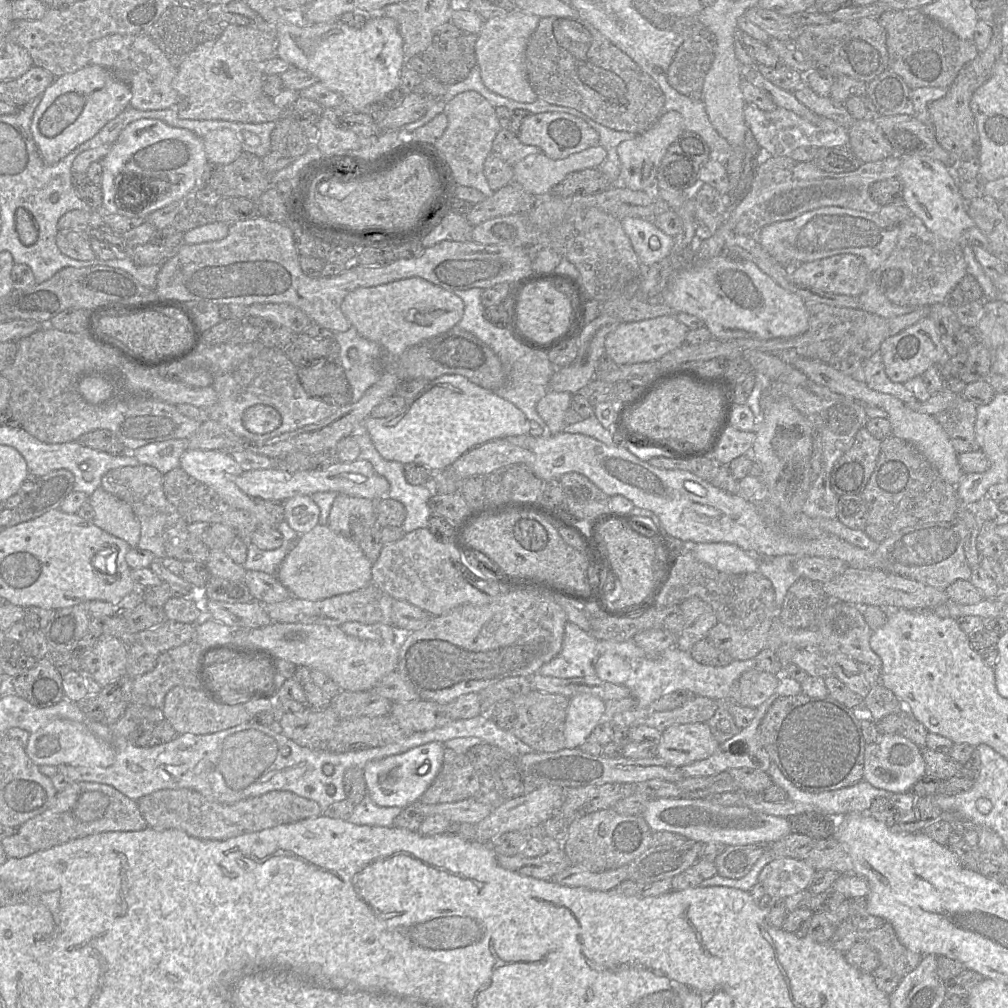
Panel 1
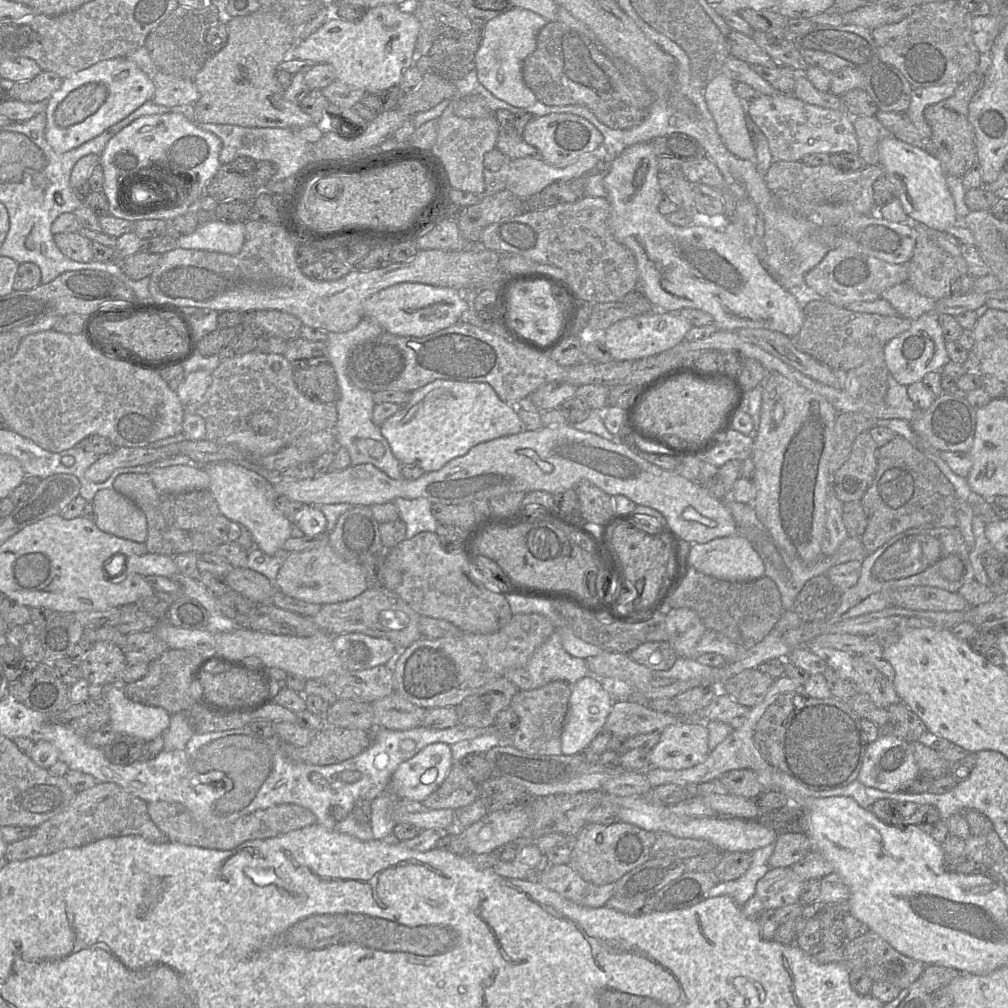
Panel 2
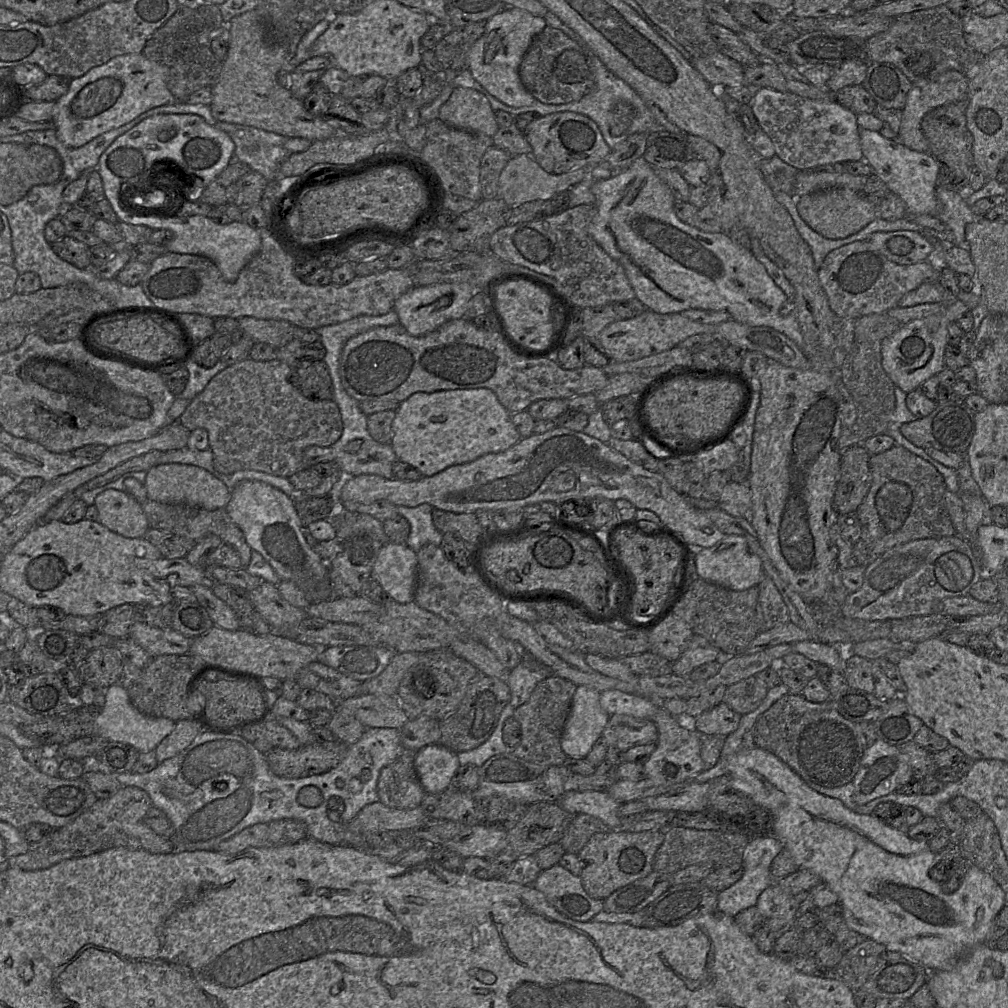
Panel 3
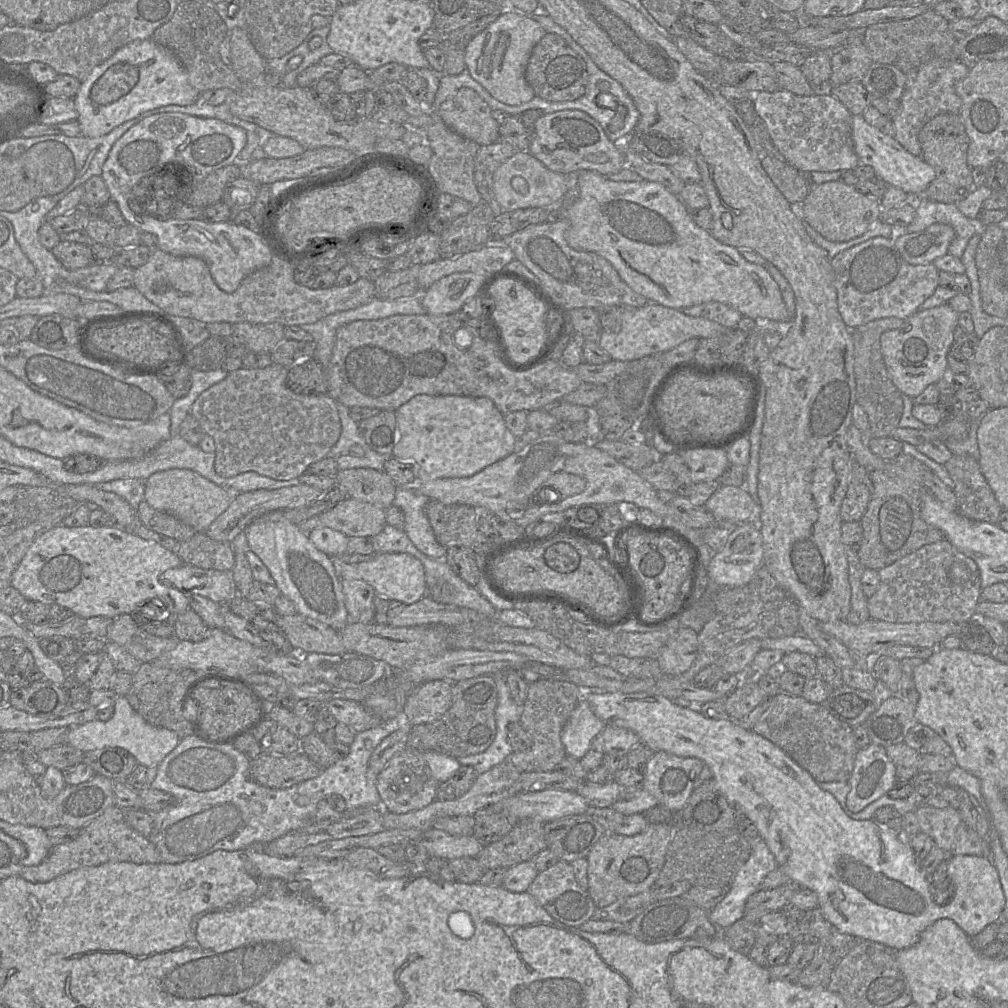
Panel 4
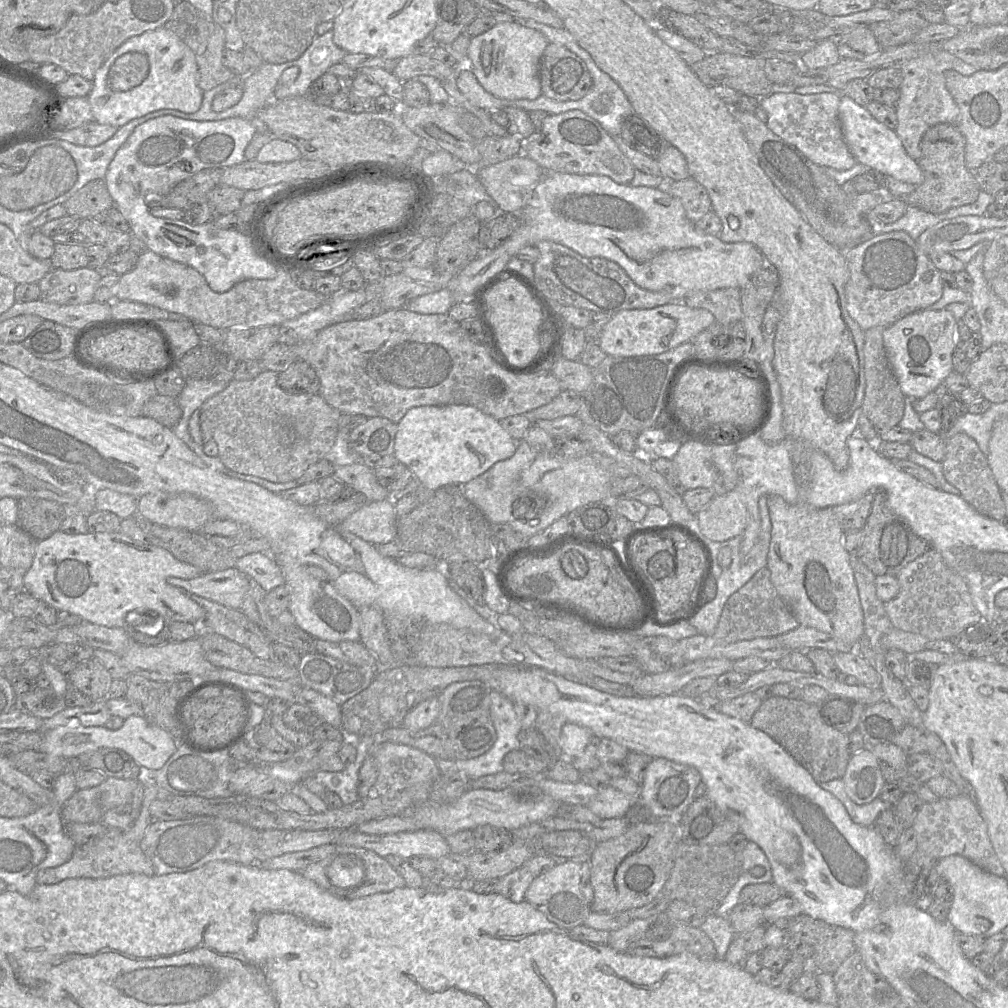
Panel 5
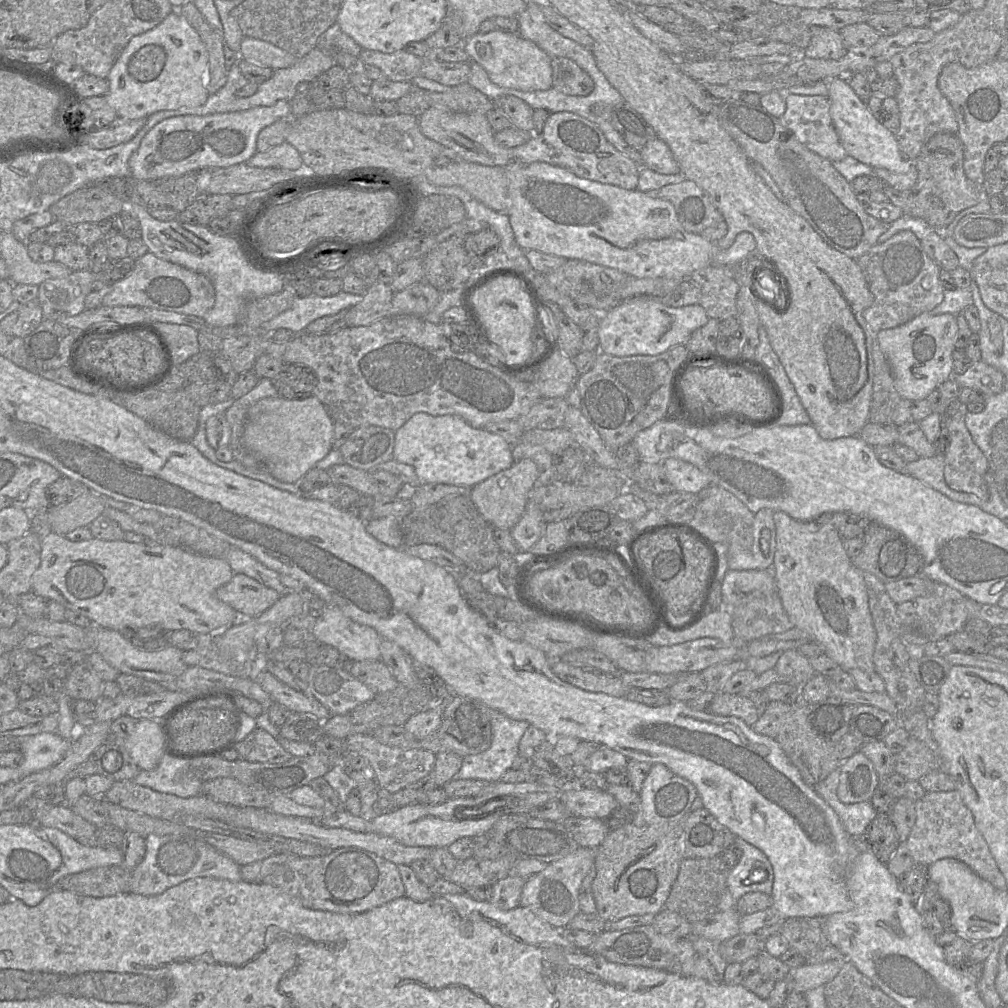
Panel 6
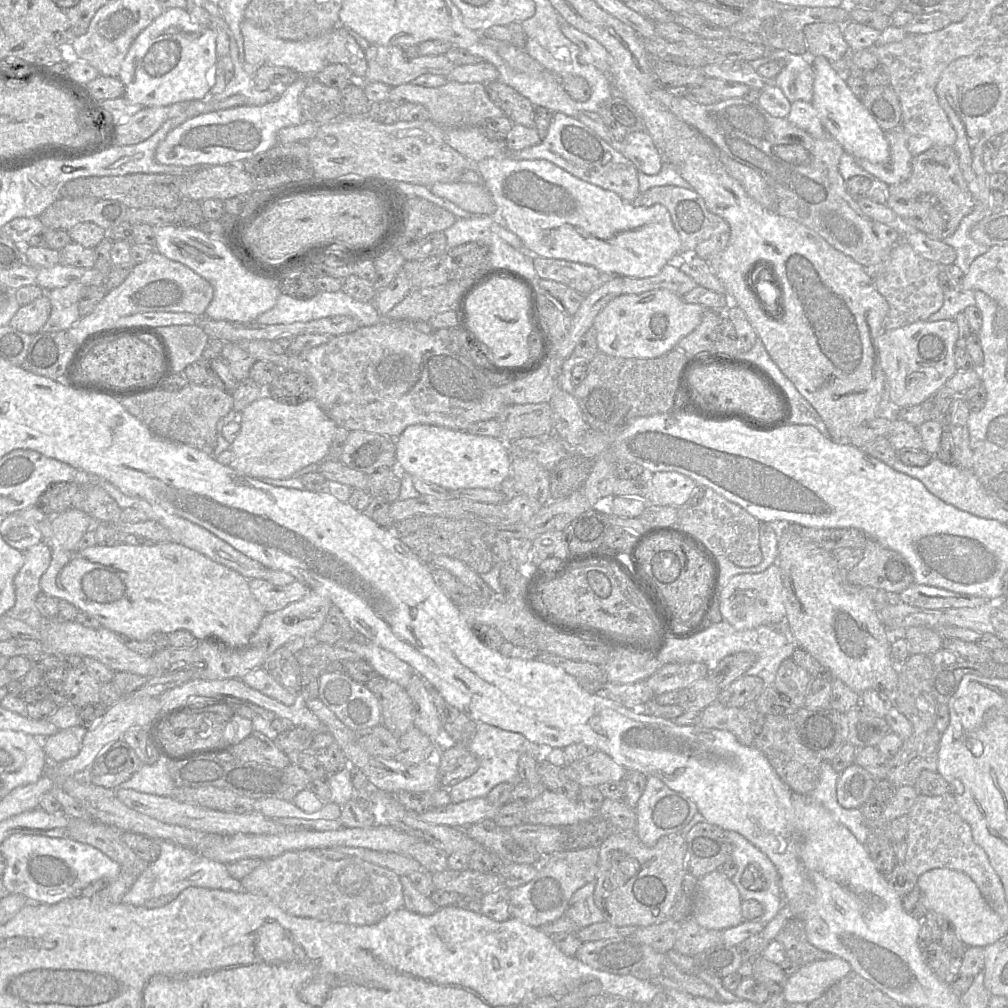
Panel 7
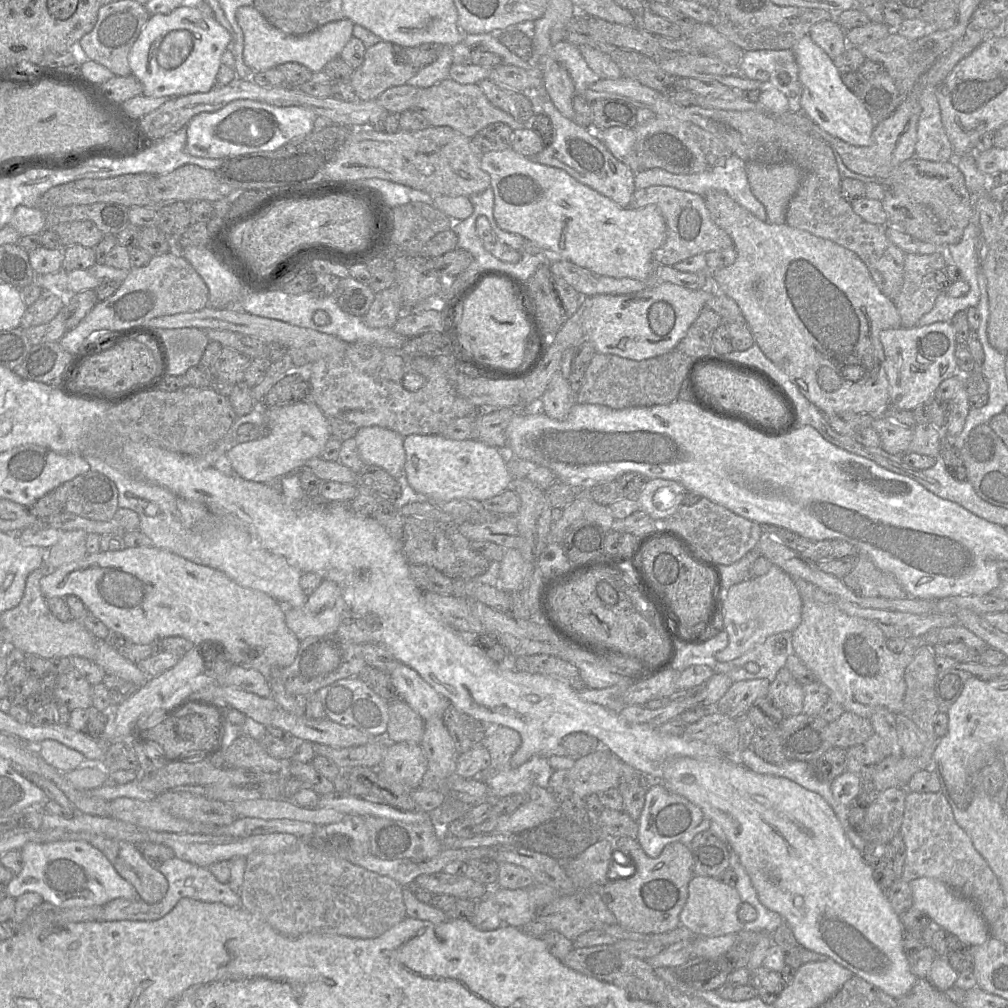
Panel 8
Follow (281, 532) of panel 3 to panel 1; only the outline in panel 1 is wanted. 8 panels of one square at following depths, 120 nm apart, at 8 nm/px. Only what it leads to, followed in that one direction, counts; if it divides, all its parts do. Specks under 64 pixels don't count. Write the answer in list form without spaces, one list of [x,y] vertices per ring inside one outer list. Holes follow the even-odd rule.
[[[187,449],[180,457],[180,468],[198,481],[215,490],[219,496],[231,507],[249,512],[257,522],[257,528],[271,529],[276,527],[276,520],[264,506],[254,498],[248,496],[235,483],[235,478],[244,470],[232,458],[231,454],[220,450]]]

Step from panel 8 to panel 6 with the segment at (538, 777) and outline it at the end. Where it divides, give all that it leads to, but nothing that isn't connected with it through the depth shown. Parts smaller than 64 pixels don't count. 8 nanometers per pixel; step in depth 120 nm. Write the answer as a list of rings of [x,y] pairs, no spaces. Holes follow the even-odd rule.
[[[495,709],[489,710],[489,719],[492,729],[492,744],[486,751],[468,755],[463,758],[462,766],[454,779],[458,780],[482,780],[488,783],[498,782],[504,772],[511,766],[519,755],[519,743],[529,723],[513,720]]]

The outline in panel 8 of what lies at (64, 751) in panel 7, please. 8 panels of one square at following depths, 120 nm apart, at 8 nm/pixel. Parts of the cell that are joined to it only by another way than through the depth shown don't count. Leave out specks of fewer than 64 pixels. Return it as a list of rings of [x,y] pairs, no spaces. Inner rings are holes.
[[[45,739],[34,746],[38,746],[38,753],[49,765],[62,773],[80,768],[87,760],[81,752],[54,739]]]

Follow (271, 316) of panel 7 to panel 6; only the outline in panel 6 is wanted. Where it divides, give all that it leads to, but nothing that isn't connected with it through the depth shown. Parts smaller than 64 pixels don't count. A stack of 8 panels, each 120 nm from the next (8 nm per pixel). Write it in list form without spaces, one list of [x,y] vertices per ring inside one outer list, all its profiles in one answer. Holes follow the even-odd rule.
[[[344,291],[328,297],[321,297],[313,293],[307,297],[295,297],[289,309],[264,322],[261,327],[268,332],[288,329],[301,334],[305,332],[311,322],[325,316],[335,315],[341,310],[349,309],[362,300],[362,295]]]

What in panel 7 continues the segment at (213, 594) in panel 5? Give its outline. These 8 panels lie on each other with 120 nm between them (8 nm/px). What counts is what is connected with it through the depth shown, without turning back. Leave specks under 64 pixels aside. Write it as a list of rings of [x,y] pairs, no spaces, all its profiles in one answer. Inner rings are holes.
[[[251,579],[249,587],[266,613],[281,610],[287,605],[301,600],[310,591],[298,581],[286,586],[278,586],[267,580]]]

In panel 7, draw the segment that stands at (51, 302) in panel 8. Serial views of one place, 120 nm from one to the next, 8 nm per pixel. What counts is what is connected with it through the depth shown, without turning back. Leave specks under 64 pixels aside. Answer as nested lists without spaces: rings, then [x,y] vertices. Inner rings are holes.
[[[44,293],[31,303],[20,306],[9,322],[9,326],[18,331],[35,335],[47,322],[51,313],[51,302]]]

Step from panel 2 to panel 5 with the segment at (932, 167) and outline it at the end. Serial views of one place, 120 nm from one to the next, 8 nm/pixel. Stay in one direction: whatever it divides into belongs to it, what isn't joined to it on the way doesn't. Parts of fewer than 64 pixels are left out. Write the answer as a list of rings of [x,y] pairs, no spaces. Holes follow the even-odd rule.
[[[840,94],[838,112],[844,139],[857,162],[916,186],[923,182],[924,174],[918,161],[908,155],[895,130],[877,121],[865,106],[845,95]]]

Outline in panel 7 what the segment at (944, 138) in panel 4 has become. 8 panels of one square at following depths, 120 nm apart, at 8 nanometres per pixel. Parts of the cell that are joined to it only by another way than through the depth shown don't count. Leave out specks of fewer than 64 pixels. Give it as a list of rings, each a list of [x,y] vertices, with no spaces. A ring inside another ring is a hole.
[[[933,146],[913,156],[910,177],[901,183],[884,187],[887,193],[886,205],[895,212],[904,229],[919,230],[936,240],[951,236],[961,220],[975,208],[954,146]]]

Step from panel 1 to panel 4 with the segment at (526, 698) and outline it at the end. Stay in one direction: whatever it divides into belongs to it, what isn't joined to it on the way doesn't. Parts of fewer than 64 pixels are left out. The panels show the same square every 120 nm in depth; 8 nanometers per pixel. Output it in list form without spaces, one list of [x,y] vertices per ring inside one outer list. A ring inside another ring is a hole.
[[[538,679],[528,684],[520,723],[532,738],[532,747],[526,752],[512,752],[507,758],[520,772],[551,772],[567,756],[561,741],[562,730],[569,720],[582,692],[568,680]]]

